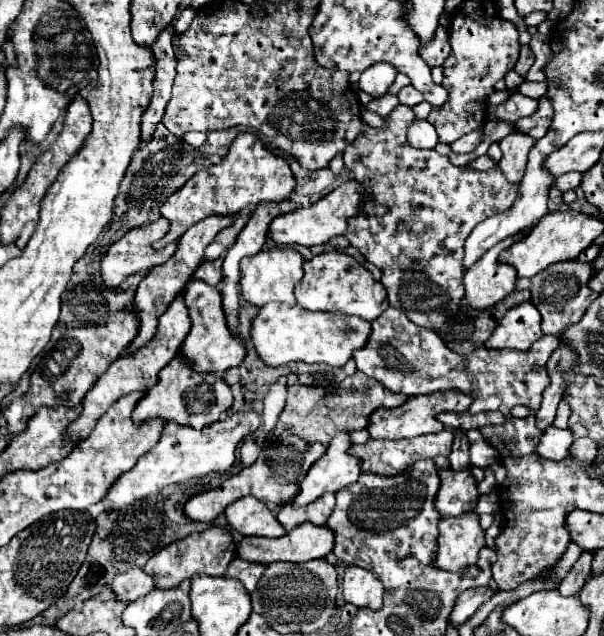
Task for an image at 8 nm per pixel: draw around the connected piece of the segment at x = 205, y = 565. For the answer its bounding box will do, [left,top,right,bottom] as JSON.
[144,526,236,588]

